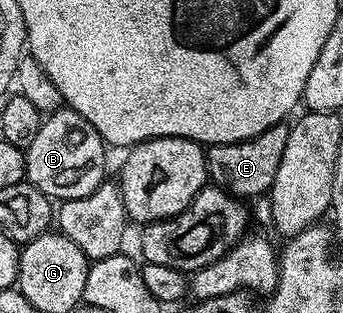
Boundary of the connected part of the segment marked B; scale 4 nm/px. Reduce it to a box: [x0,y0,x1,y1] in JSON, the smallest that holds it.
[25,107,108,203]

